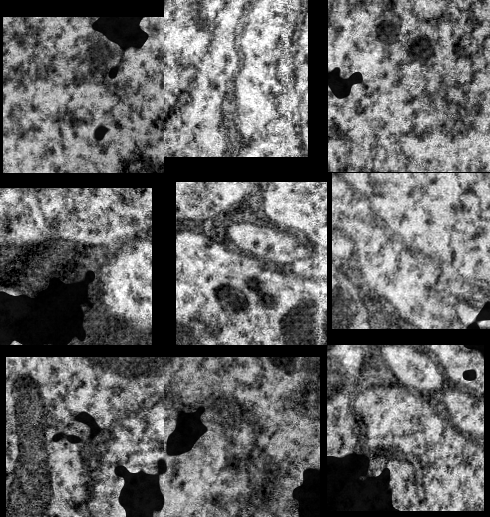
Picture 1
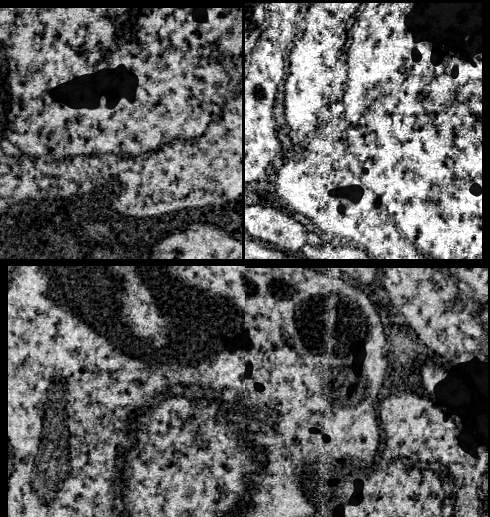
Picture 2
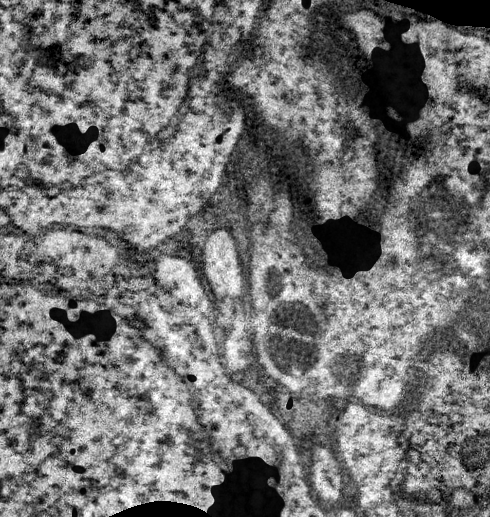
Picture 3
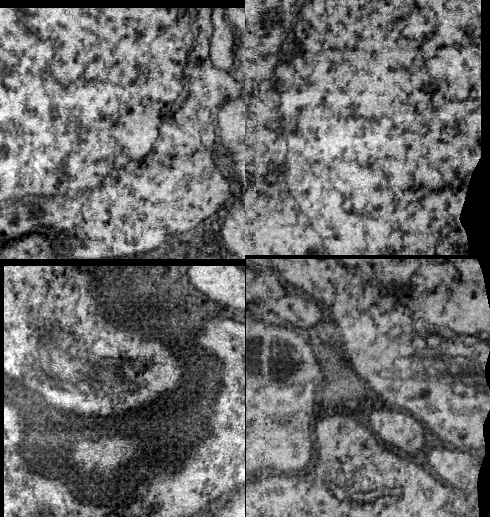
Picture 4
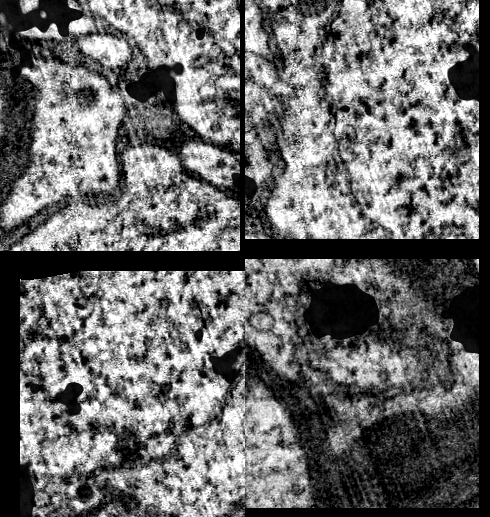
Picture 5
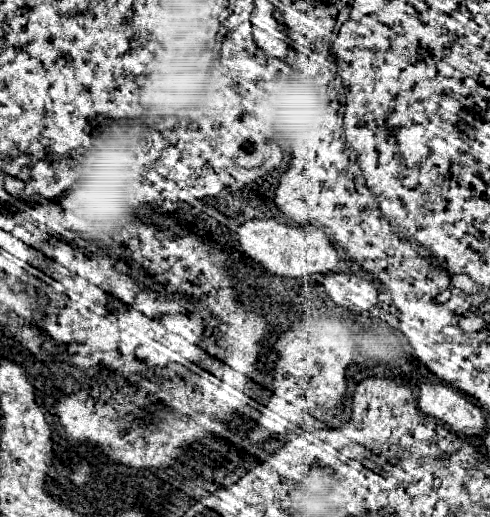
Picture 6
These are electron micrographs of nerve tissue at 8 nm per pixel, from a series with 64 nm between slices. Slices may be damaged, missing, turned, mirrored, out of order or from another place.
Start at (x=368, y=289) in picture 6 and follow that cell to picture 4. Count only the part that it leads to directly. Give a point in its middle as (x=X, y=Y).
(x=301, y=312)

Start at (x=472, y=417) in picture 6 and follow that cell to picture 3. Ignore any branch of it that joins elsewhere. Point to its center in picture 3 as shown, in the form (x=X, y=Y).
(x=327, y=481)

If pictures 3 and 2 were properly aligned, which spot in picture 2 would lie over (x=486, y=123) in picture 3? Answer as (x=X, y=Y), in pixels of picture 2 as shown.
(x=83, y=446)

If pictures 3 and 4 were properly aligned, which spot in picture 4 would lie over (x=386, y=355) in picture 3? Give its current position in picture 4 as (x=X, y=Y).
(x=262, y=451)

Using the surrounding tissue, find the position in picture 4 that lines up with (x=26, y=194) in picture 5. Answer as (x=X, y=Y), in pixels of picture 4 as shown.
(x=219, y=465)

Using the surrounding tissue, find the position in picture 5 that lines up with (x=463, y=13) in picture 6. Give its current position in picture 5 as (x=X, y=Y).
(x=452, y=19)

